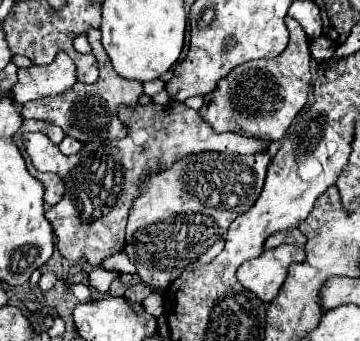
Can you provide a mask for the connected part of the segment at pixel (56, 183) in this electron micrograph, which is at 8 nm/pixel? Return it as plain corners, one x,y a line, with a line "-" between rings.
28,165
28,171
30,171
32,177
36,177
44,185
44,203
46,205
54,205
54,203
58,203
58,199
62,199
64,185
62,185
62,179
58,179
58,175
40,173
32,165

